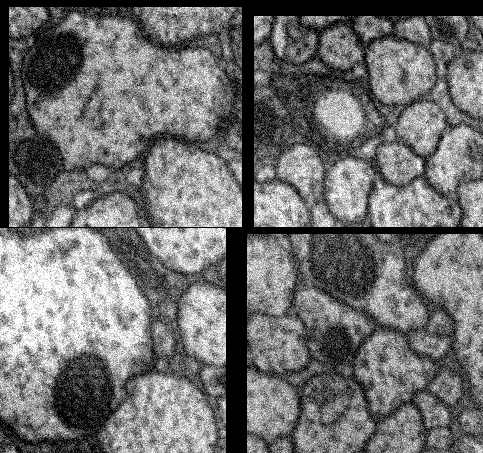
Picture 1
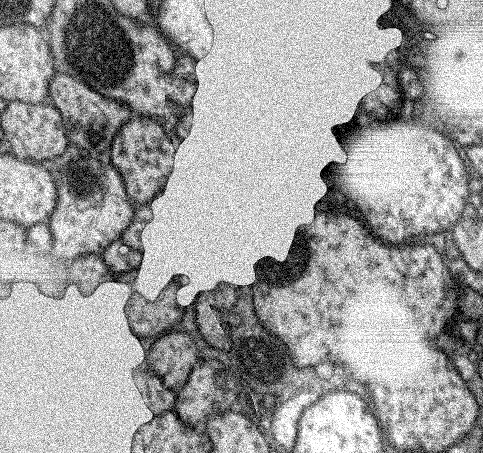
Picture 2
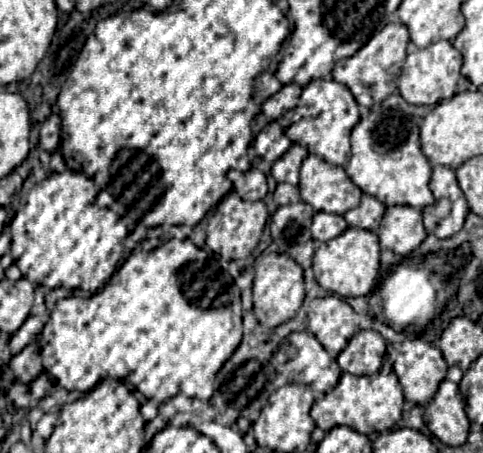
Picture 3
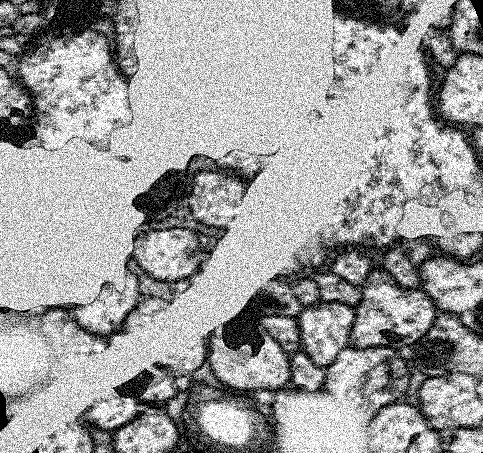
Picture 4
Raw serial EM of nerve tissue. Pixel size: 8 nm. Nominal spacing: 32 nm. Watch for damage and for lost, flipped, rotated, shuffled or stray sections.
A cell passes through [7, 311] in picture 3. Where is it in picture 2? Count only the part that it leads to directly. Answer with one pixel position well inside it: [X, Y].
[475, 242]

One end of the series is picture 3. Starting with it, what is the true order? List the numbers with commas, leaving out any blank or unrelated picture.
3, 2, 1, 4

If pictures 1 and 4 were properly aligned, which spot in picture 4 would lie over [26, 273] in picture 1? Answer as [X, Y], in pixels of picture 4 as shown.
[403, 130]

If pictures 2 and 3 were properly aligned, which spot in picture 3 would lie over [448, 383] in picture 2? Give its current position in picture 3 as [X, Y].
[63, 438]

